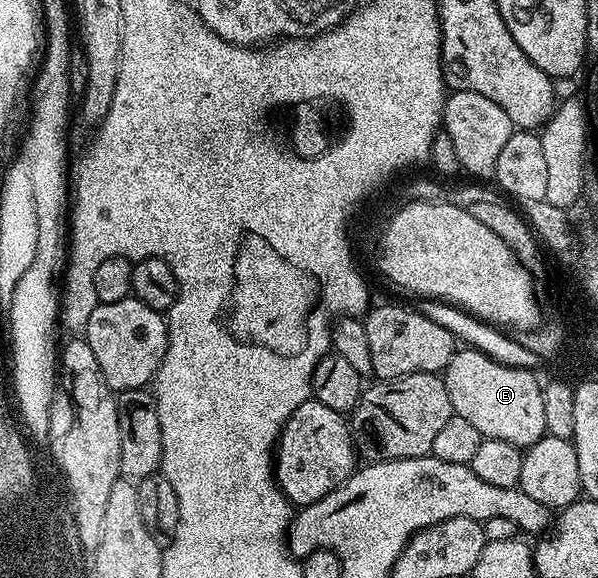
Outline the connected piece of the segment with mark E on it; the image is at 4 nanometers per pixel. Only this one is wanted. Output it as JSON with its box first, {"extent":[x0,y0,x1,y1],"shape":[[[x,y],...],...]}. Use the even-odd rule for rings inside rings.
{"extent":[442,349,547,449],"shape":[[[474,349],[456,350],[446,371],[442,372],[449,389],[452,412],[470,421],[484,439],[500,439],[524,449],[532,447],[547,434],[543,387],[534,370],[513,368]]]}

